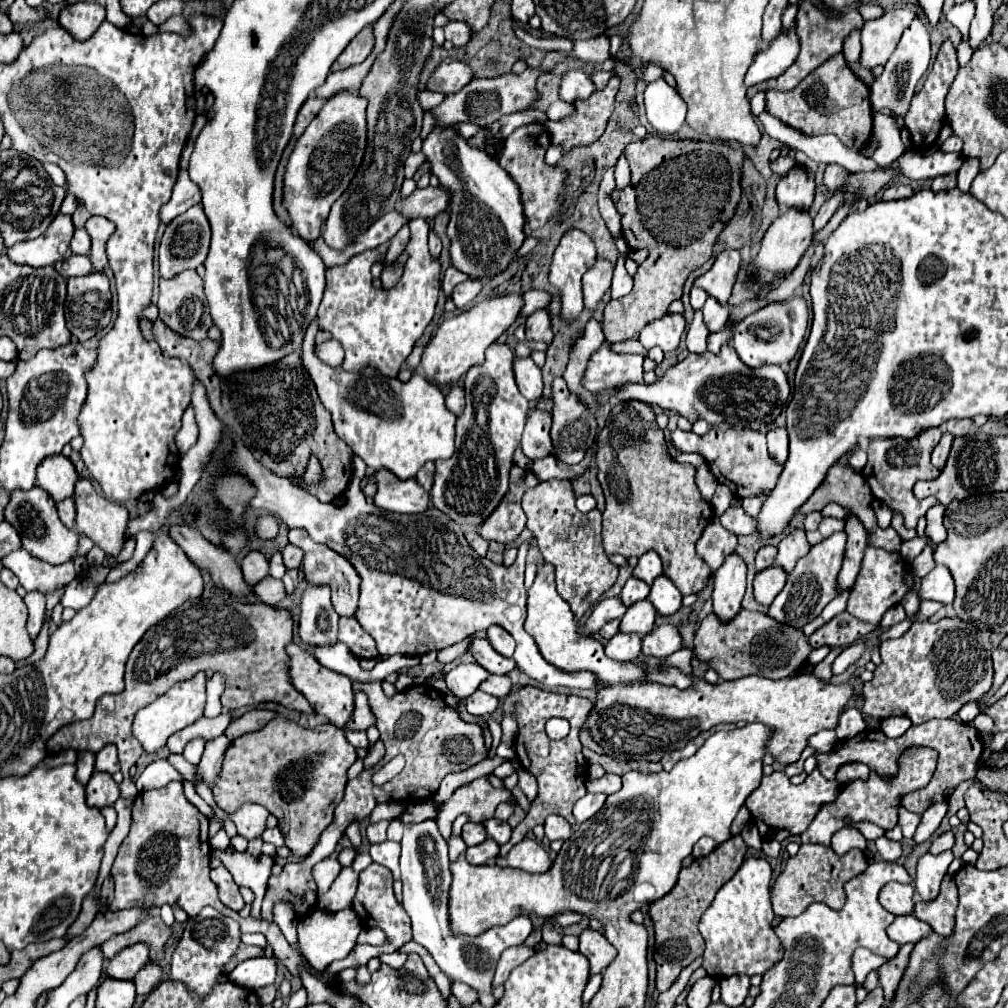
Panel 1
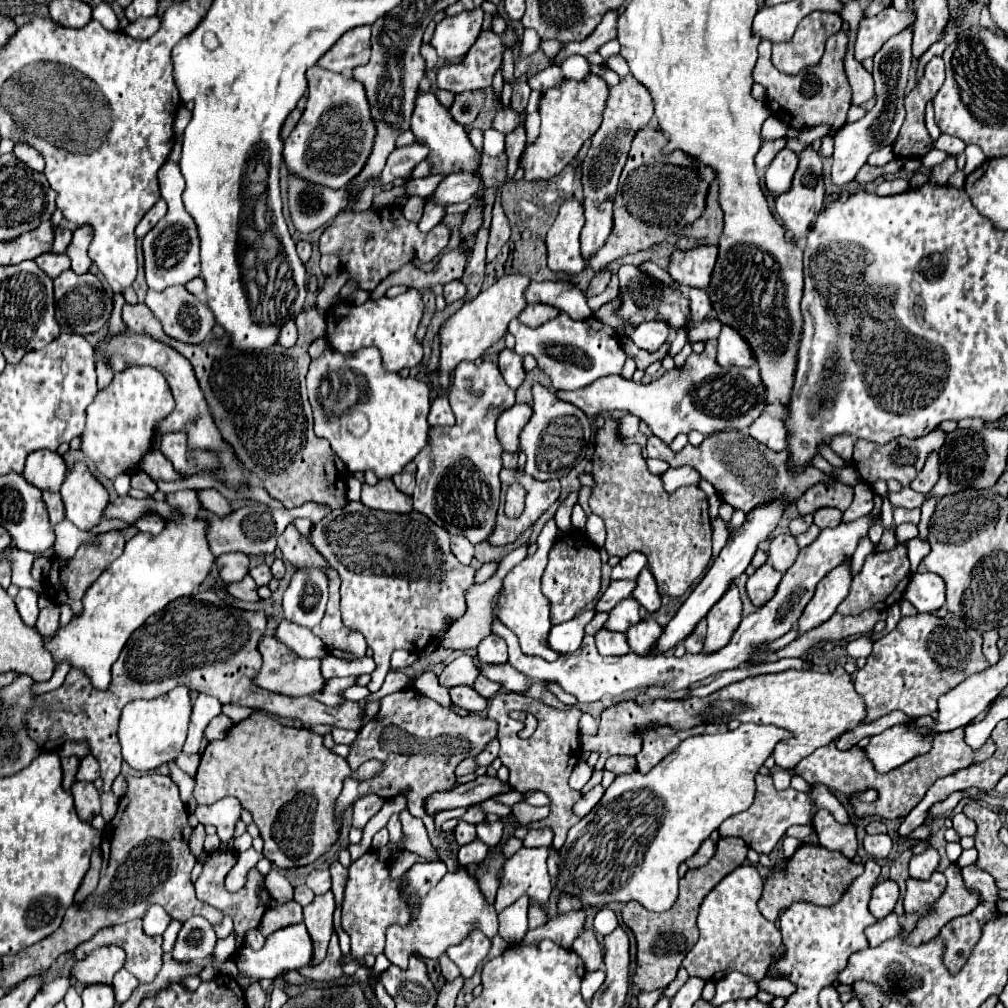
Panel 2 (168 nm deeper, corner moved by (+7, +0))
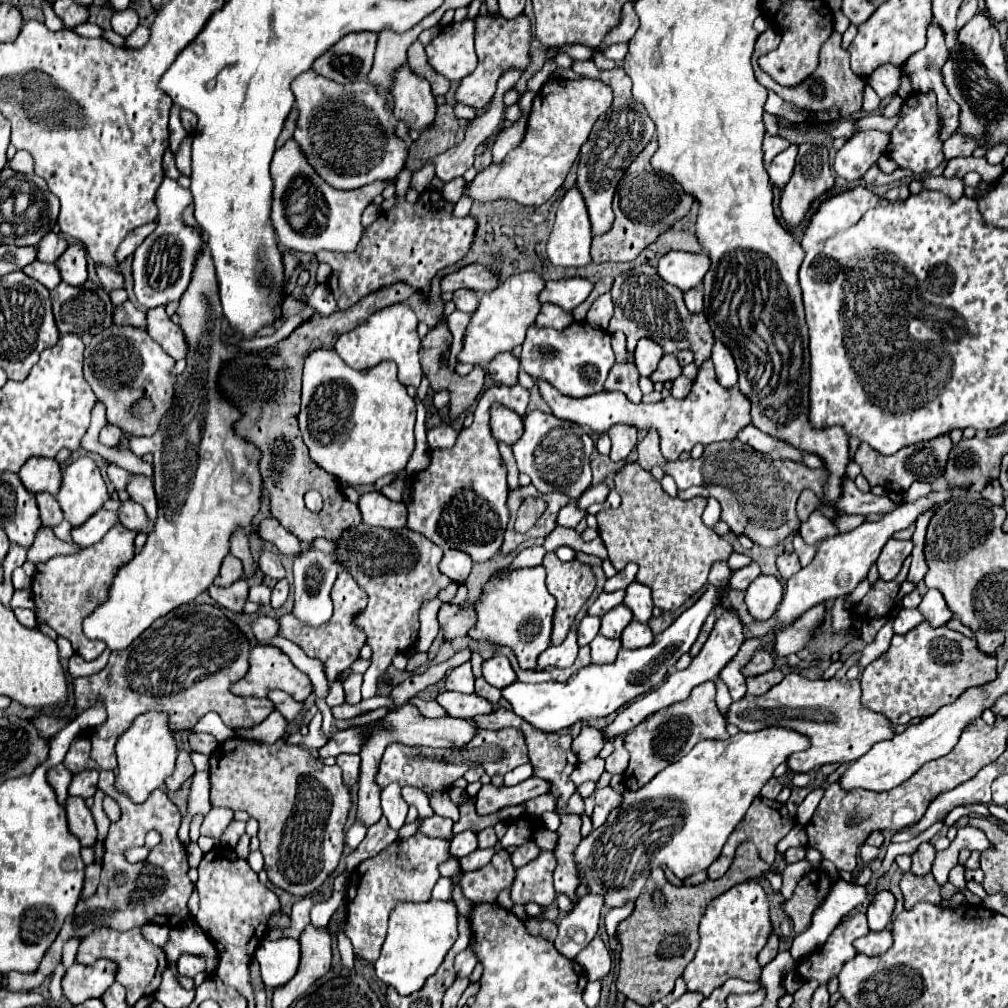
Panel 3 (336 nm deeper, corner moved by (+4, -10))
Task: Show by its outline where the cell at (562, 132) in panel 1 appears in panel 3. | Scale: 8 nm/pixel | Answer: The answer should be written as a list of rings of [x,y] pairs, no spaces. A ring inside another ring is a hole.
[[[550,79],[536,95],[530,117],[528,117],[528,129],[524,135],[524,141],[510,151],[510,155],[504,159],[502,165],[490,165],[488,169],[480,171],[474,181],[466,183],[464,193],[474,201],[474,203],[488,203],[496,199],[514,199],[522,205],[542,205],[546,203],[556,189],[564,183],[572,163],[580,155],[582,143],[586,143],[594,123],[610,111],[612,103],[612,91],[608,85],[596,79]]]

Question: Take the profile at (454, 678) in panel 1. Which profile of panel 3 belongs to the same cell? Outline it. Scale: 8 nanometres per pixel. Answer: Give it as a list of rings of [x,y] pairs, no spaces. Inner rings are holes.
[[[462,663],[460,667],[452,669],[444,683],[446,683],[446,689],[448,689],[448,691],[474,693],[474,675],[472,675],[470,663]]]

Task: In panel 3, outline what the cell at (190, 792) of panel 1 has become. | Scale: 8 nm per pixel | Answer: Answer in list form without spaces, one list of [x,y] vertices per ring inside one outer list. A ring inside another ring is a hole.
[[[214,807],[214,809],[204,817],[204,823],[202,823],[202,827],[200,827],[200,833],[206,835],[206,837],[220,839],[232,819],[234,819],[234,811],[232,811],[232,809],[216,809],[216,807]]]

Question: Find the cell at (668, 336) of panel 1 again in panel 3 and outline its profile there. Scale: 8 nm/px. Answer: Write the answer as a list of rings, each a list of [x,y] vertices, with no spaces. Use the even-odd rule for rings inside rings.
[[[640,339],[638,345],[636,345],[636,351],[634,351],[634,357],[636,357],[636,367],[640,371],[640,375],[648,377],[656,367],[658,367],[658,361],[662,359],[664,351],[662,347],[658,347],[656,341],[652,339]]]

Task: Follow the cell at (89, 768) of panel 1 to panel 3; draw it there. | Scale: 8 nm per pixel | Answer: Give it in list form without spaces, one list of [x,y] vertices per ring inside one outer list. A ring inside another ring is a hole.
[[[56,765],[54,769],[48,771],[48,783],[54,787],[60,805],[64,805],[64,801],[66,801],[66,797],[68,797],[68,785],[70,785],[72,777],[74,777],[74,775],[72,775],[64,765]]]

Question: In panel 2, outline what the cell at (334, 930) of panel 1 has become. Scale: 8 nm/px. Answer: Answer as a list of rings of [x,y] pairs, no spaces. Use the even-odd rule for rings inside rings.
[[[303,923],[289,925],[281,929],[281,931],[271,933],[265,939],[265,945],[259,951],[243,946],[236,955],[239,975],[251,977],[251,982],[259,981],[259,979],[275,979],[281,971],[305,967],[305,965],[309,965],[309,961],[311,961],[311,937],[309,937]]]

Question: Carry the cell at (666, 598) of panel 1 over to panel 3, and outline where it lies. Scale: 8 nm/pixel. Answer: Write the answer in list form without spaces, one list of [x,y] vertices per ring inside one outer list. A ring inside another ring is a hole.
[[[634,581],[628,585],[626,589],[626,597],[624,603],[632,609],[634,619],[638,619],[640,623],[648,623],[648,619],[652,617],[652,609],[654,609],[654,601],[652,601],[652,591],[650,587]]]

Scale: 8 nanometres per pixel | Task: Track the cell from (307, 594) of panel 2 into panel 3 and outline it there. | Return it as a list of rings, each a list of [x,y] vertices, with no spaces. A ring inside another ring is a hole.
[[[314,549],[302,551],[294,557],[294,617],[302,619],[302,623],[310,627],[318,627],[326,623],[332,615],[332,603],[330,603],[330,591],[338,577],[338,561],[332,553],[320,553]]]

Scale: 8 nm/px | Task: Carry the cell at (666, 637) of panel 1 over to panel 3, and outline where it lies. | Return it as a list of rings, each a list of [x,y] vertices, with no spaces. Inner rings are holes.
[[[634,619],[622,633],[622,647],[624,649],[640,649],[640,647],[650,645],[652,639],[654,639],[652,629],[646,623],[638,623]]]

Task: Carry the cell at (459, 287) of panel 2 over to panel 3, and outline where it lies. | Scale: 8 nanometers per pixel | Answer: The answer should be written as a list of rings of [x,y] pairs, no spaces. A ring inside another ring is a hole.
[[[458,289],[458,291],[454,291],[452,301],[456,303],[458,311],[472,313],[478,307],[478,293],[470,291],[470,289]]]

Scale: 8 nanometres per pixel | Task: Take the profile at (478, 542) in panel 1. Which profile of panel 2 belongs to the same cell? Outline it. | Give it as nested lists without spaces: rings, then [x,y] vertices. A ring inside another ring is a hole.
[[[451,537],[451,553],[459,563],[469,565],[473,559],[473,545],[465,537]]]

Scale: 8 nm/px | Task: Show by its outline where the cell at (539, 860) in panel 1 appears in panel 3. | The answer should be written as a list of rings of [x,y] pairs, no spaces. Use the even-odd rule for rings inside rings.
[[[544,851],[528,865],[518,867],[510,893],[514,905],[526,905],[534,901],[542,907],[548,907],[556,899],[556,891],[552,887],[554,867],[556,859],[550,851]]]

